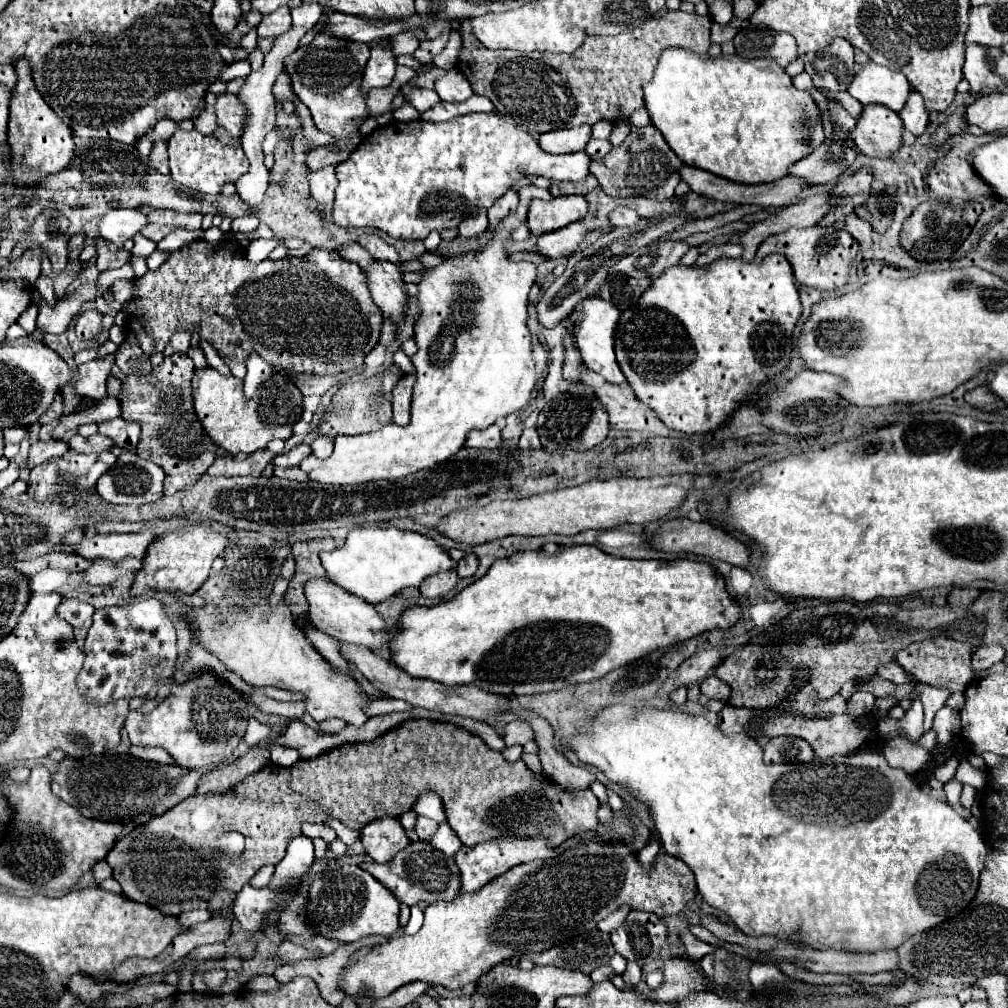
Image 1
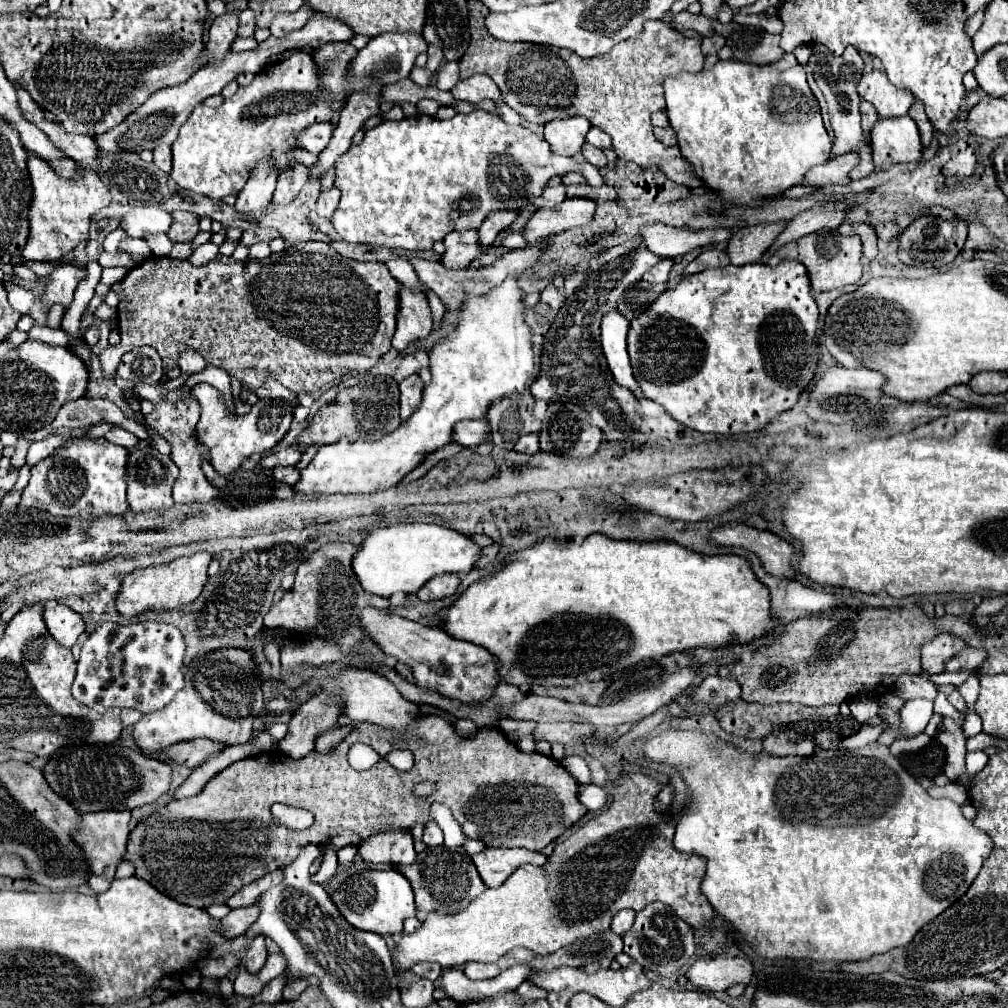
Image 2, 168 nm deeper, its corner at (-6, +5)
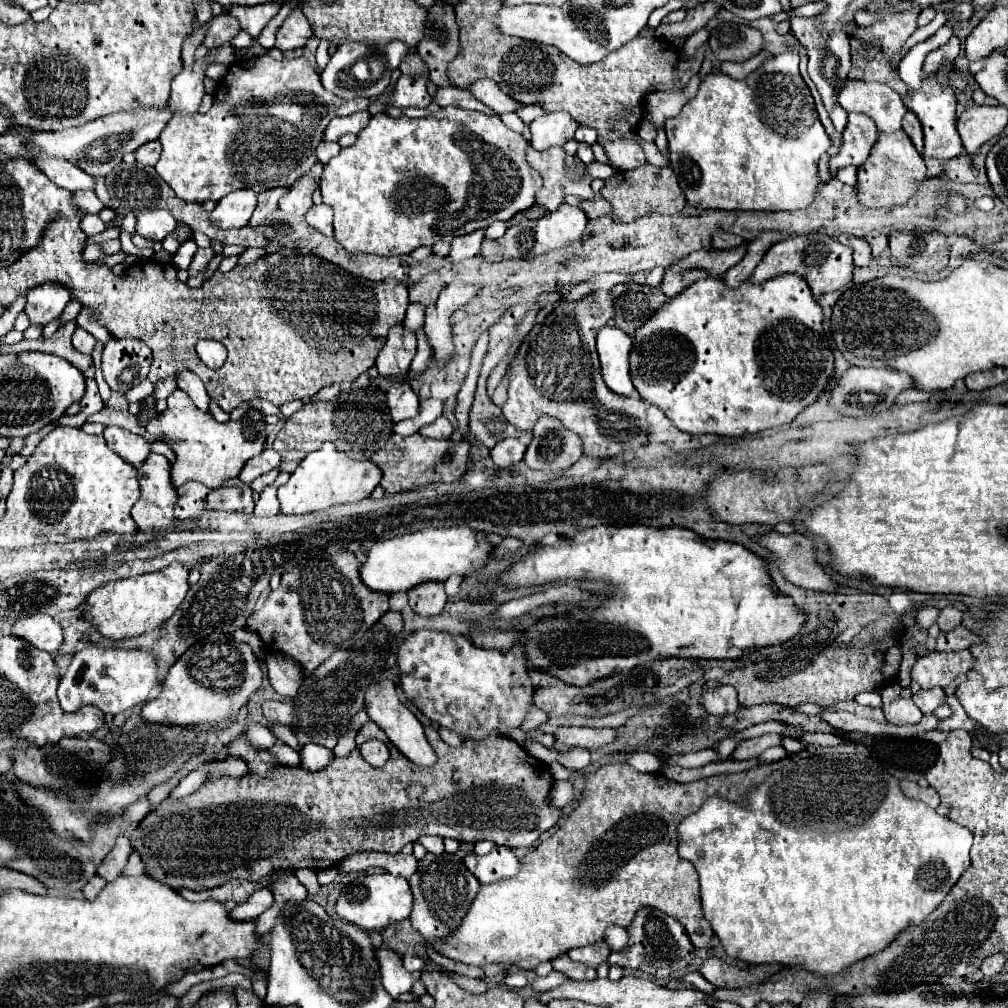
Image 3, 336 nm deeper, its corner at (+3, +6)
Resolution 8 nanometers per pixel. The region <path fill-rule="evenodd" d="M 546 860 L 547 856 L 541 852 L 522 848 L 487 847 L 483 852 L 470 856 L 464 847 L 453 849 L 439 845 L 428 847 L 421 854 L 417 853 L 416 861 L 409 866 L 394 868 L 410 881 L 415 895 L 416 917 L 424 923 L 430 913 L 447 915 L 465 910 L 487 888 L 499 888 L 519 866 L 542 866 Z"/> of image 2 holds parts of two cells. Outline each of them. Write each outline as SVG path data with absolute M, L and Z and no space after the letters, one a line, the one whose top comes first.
M445 845L428 847L421 854L417 853L414 863L409 866L395 866L410 881L415 895L416 917L421 923L427 920L430 913L442 915L457 914L465 910L487 890L472 857L464 847L447 848Z
M487 847L471 857L487 888L499 888L519 866L542 866L547 860L541 852L522 848Z

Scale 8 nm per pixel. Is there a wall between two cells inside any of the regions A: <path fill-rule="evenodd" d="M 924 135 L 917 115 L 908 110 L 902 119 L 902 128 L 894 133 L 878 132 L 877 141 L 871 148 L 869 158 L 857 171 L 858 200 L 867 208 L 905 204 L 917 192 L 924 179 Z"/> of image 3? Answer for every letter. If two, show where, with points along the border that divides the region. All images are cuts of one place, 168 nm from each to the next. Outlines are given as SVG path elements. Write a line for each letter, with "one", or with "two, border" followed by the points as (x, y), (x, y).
A: two, border (902, 127), (902, 130), (921, 154)

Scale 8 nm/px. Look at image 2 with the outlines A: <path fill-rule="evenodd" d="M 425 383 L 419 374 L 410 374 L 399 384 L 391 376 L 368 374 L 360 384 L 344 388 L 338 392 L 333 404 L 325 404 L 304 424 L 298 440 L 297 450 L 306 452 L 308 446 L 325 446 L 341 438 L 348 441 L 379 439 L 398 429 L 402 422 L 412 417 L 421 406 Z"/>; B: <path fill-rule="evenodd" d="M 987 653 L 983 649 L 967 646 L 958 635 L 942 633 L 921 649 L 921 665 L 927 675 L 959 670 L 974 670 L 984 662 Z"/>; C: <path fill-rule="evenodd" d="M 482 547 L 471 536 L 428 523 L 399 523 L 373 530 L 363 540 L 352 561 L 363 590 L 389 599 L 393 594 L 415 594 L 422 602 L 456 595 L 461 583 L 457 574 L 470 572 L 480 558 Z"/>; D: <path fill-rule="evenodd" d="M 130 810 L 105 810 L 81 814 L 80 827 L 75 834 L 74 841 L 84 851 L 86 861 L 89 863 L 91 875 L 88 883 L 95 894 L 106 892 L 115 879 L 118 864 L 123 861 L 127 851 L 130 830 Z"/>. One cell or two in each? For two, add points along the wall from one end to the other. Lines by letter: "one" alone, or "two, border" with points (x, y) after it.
A: two, border (399, 384), (398, 412), (402, 421)
B: two, border (967, 647), (950, 657), (942, 666), (944, 669)
C: two, border (456, 574), (446, 572), (431, 577), (414, 593)
D: two, border (116, 867), (113, 864), (103, 873), (91, 875)

